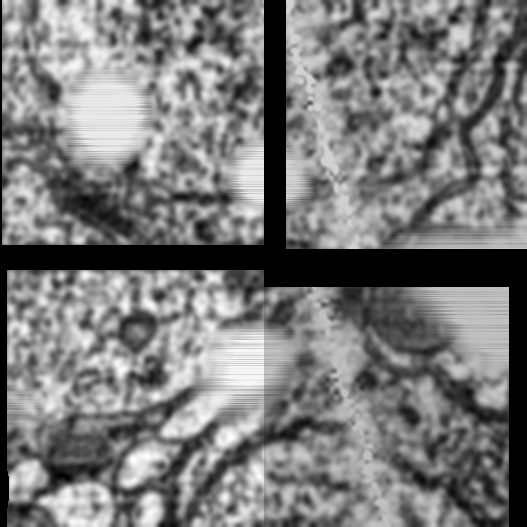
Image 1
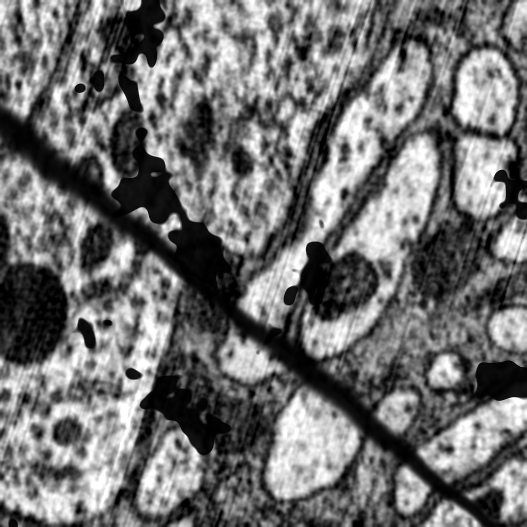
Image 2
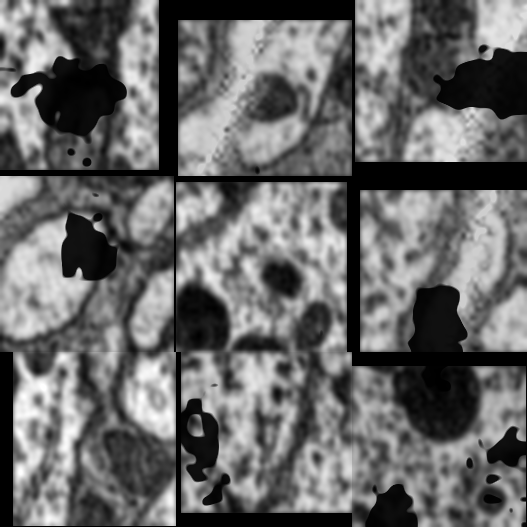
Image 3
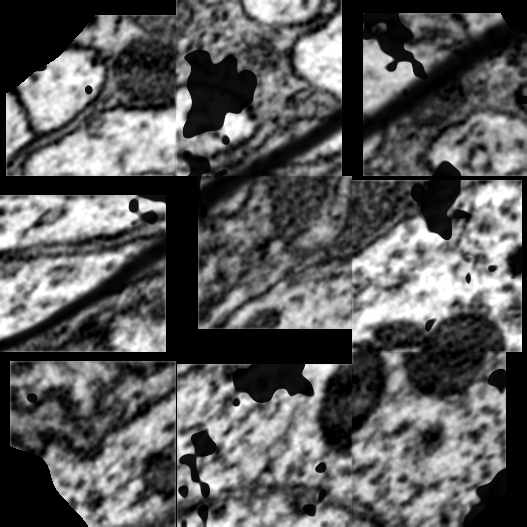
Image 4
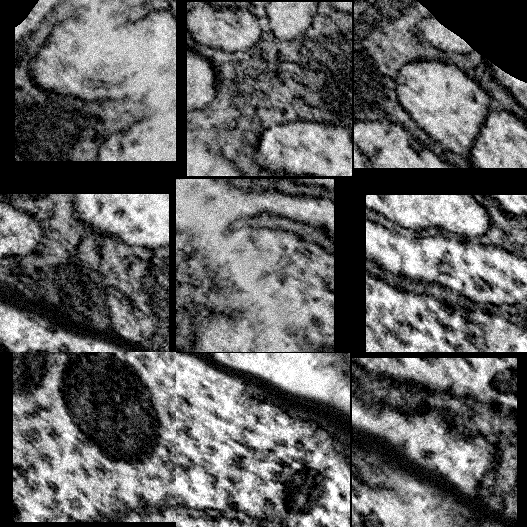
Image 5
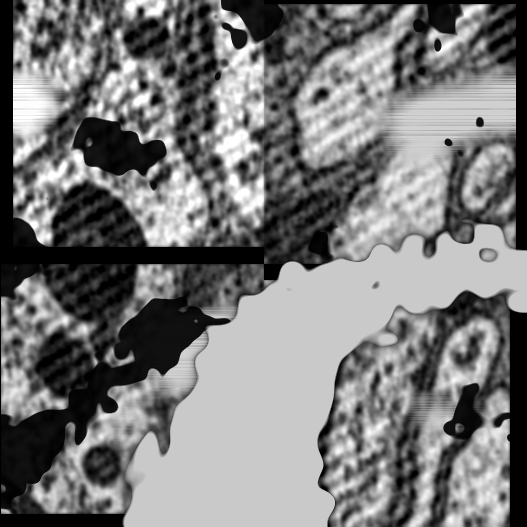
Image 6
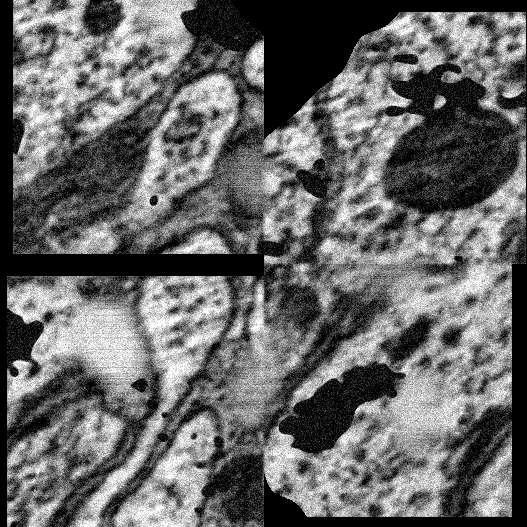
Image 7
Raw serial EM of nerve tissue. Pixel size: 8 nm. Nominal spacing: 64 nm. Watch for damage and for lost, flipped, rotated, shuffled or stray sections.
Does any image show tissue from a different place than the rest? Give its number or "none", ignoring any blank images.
1

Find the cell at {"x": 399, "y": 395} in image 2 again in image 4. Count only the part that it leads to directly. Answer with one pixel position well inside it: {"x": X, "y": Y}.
{"x": 268, "y": 2}

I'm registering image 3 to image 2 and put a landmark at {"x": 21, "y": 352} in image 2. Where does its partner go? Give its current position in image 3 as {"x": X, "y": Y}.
{"x": 437, "y": 428}

